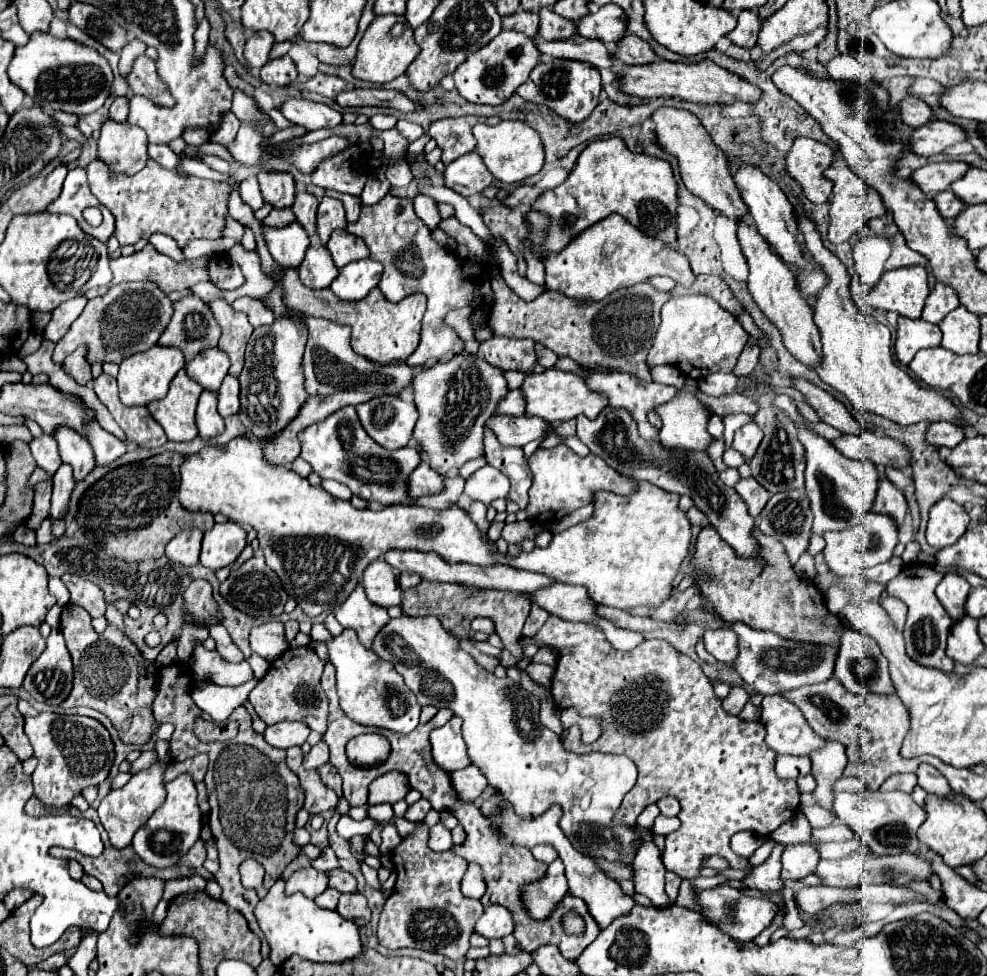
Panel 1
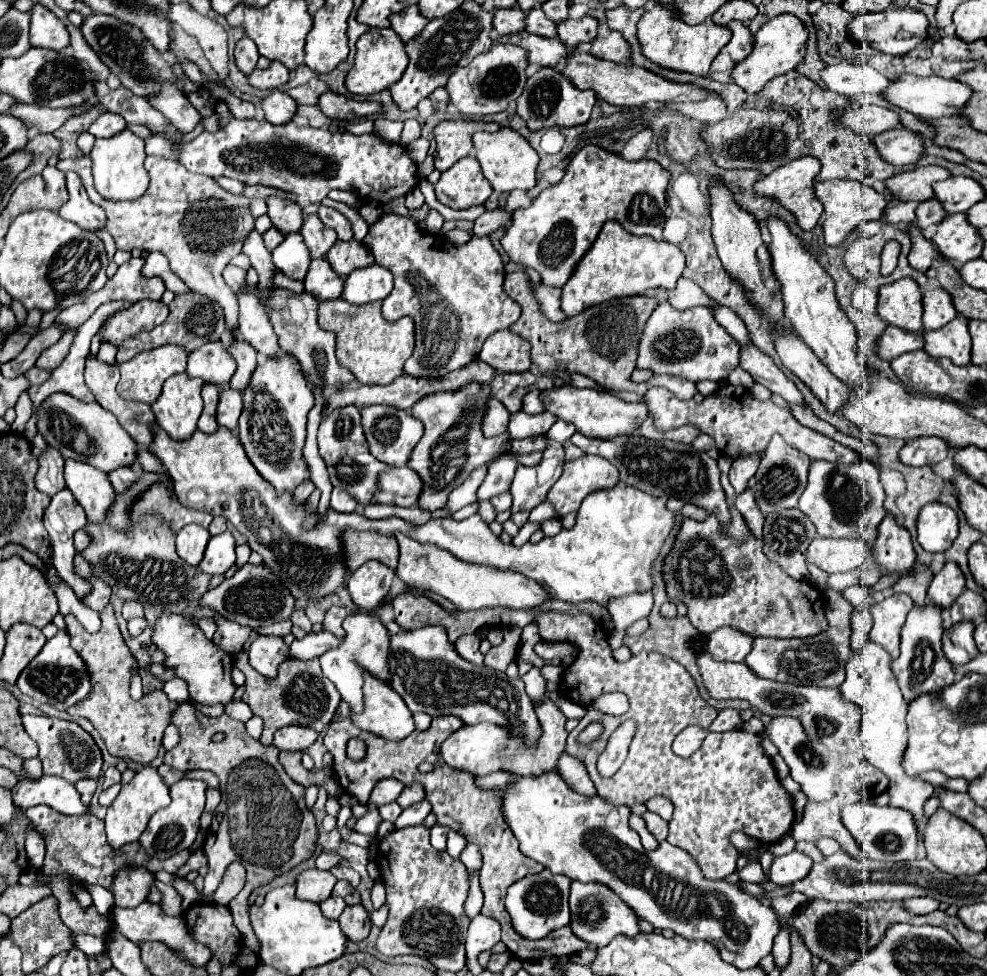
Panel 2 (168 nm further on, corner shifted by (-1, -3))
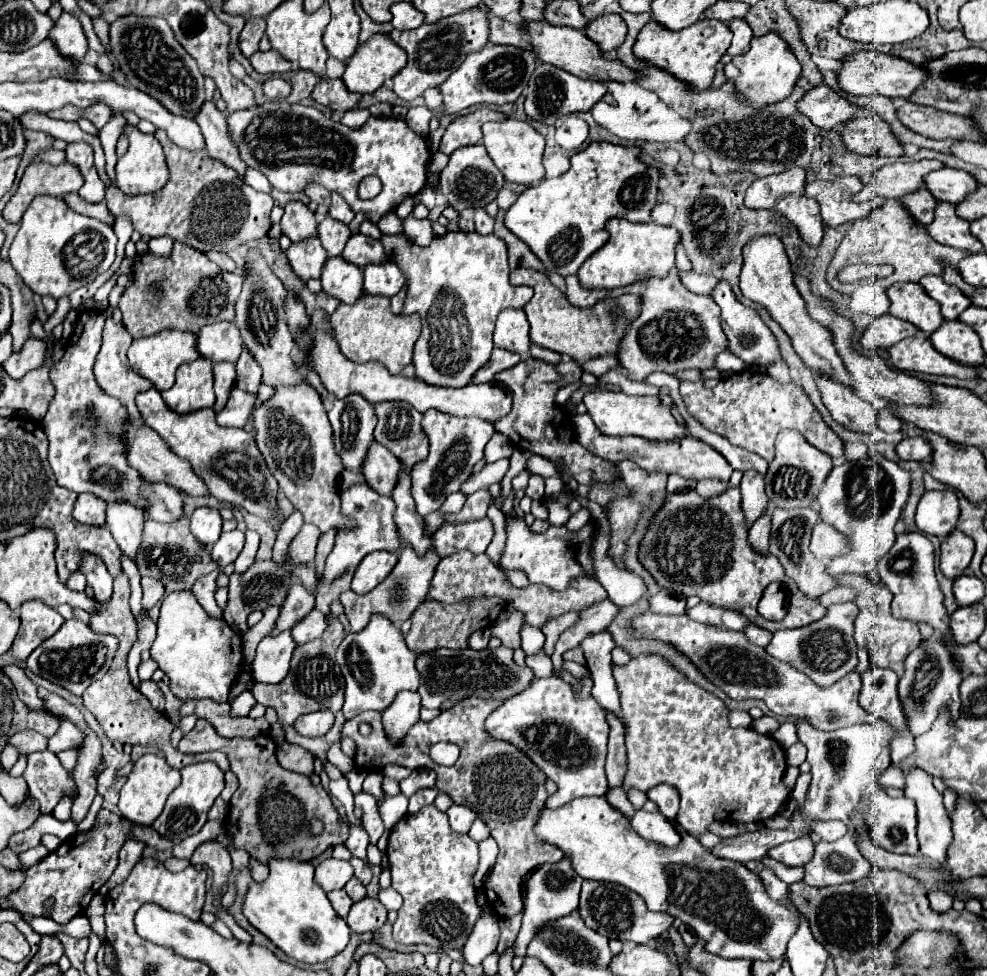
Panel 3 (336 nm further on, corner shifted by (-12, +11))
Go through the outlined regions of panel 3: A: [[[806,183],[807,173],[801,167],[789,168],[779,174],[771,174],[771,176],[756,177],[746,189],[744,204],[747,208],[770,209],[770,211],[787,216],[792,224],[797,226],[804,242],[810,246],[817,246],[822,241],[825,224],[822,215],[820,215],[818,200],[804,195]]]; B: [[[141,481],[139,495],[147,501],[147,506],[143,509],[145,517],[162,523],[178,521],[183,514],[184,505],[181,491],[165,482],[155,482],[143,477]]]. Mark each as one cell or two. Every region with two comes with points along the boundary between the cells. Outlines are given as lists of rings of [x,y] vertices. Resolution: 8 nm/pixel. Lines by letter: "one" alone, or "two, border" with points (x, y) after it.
A: one
B: one

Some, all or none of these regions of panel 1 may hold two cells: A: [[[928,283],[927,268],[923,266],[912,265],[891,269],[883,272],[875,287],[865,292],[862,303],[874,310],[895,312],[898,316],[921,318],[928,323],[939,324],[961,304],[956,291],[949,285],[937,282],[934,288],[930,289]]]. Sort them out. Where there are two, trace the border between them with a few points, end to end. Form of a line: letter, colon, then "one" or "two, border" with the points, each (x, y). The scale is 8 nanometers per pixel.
A: two, border (931, 289), (925, 298), (920, 314), (921, 317)

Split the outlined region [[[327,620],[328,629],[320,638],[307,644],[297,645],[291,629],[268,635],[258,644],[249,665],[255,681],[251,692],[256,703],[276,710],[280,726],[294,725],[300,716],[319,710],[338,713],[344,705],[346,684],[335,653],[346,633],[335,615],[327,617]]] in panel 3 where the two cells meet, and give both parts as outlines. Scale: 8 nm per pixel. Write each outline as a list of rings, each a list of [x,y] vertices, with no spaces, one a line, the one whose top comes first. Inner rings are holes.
[[[335,615],[327,617],[327,620],[328,629],[320,638],[304,645],[297,645],[294,649],[291,667],[284,680],[277,684],[265,684],[265,682],[253,684],[251,692],[256,703],[276,710],[280,726],[294,725],[294,721],[300,716],[319,710],[338,713],[344,705],[346,684],[342,671],[336,663],[335,653],[346,633]]]
[[[291,629],[263,638],[258,644],[253,662],[249,665],[254,681],[277,684],[284,680],[291,667],[291,656],[296,647]]]

